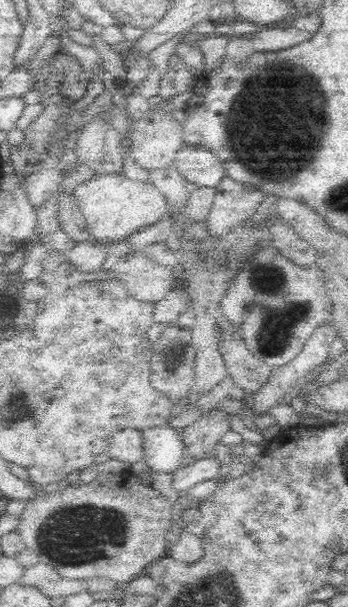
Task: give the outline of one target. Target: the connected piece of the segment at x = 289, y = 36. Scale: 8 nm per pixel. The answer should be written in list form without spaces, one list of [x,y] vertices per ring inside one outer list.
[[[265,26],[261,32],[251,36],[251,42],[255,52],[275,52],[301,44],[301,42],[311,37],[311,32],[298,30],[293,26],[289,26],[289,28],[270,28]]]

